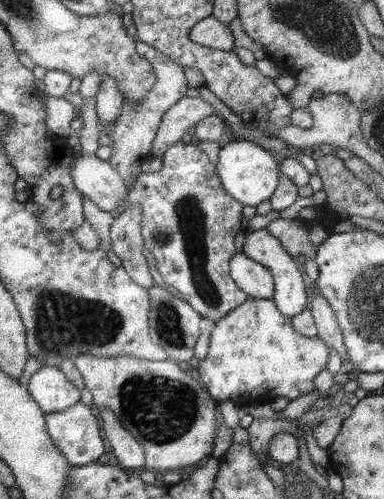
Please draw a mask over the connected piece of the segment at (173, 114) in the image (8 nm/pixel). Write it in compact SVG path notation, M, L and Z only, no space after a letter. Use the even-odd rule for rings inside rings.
M186 96L178 99L162 116L146 160L160 157L168 147L180 141L189 127L194 126L203 117L212 114L216 114L216 111L200 96Z

